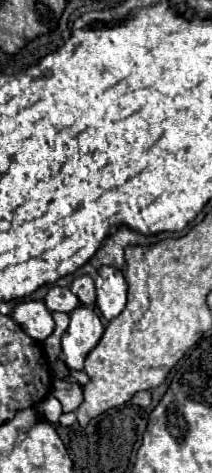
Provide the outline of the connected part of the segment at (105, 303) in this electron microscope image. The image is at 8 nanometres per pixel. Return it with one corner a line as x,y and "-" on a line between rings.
101,266
95,276
97,286
97,308
101,310
103,318
113,320
125,308
127,300
127,284
121,270
113,266

